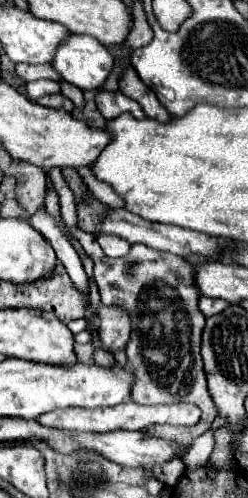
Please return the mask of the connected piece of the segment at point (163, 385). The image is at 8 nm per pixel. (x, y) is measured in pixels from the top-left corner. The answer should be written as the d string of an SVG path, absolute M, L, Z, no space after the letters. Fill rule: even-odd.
M132 244L128 256L124 258L102 258L94 262L94 280L98 284L102 304L106 306L122 306L124 310L130 312L132 320L132 334L126 344L126 354L128 362L136 374L136 384L132 388L132 400L136 404L178 404L178 402L188 402L196 404L202 410L202 418L198 426L150 426L150 434L158 434L162 438L174 438L180 442L184 454L188 452L190 444L194 438L210 430L214 418L216 418L216 406L214 400L210 398L210 392L206 388L206 376L202 368L202 356L200 356L200 334L204 328L204 314L198 310L198 288L194 284L194 268L180 256L166 254L152 250L142 244Z

